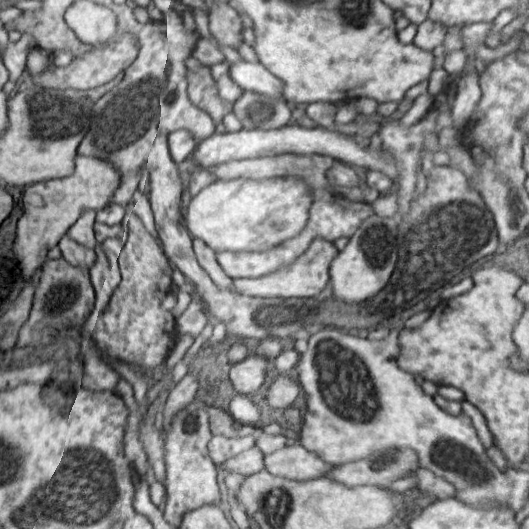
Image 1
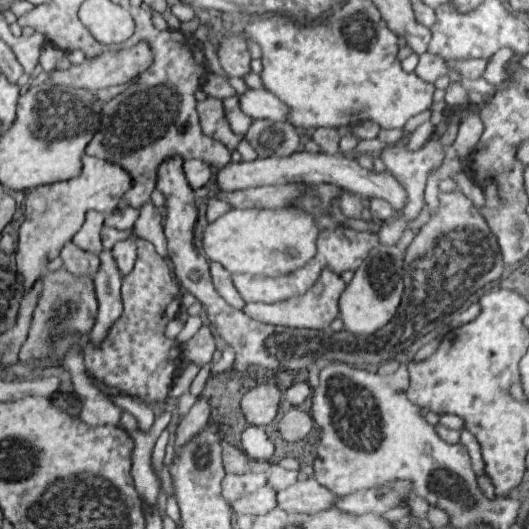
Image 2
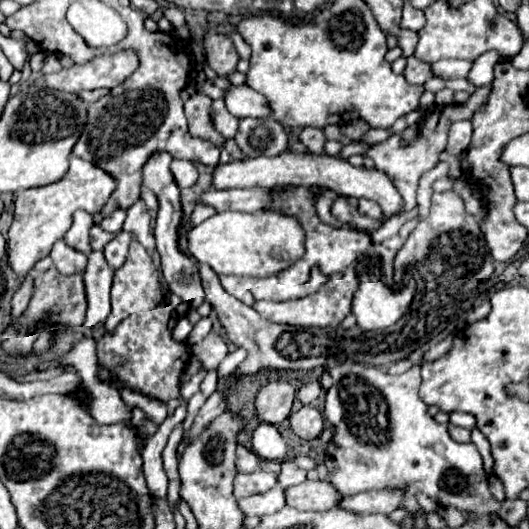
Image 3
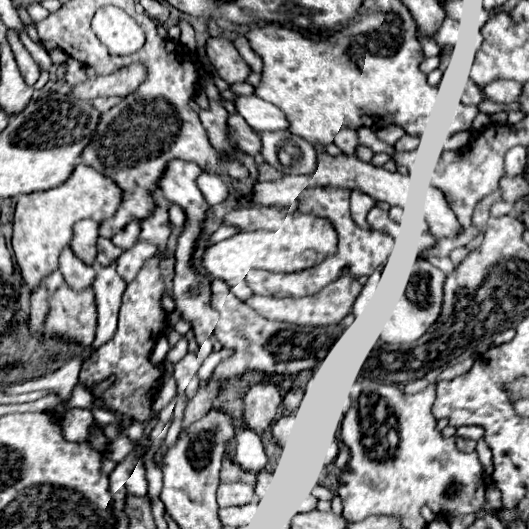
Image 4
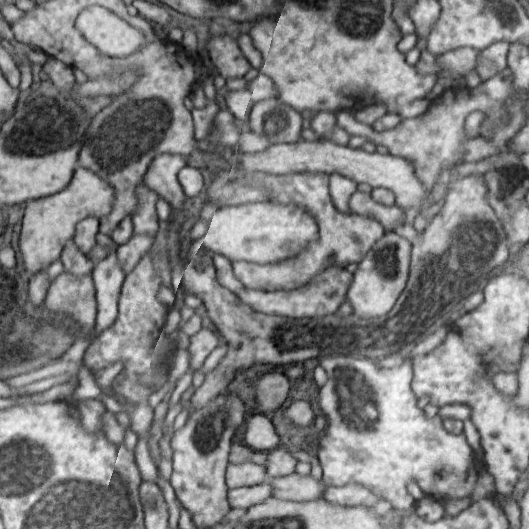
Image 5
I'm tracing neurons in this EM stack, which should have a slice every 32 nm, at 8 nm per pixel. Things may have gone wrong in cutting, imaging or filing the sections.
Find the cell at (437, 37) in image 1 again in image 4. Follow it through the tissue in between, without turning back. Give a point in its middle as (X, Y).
(471, 94)

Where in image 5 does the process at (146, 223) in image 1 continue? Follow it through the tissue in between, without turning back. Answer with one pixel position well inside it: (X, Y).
(145, 220)

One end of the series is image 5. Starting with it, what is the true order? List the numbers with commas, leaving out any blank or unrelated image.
5, 4, 3, 2, 1

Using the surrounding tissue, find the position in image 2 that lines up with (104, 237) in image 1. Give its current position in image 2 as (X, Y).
(113, 242)

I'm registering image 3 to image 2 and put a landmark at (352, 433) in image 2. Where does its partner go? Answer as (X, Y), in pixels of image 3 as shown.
(363, 432)

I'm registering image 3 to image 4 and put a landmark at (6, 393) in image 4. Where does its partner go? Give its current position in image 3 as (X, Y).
(27, 372)

